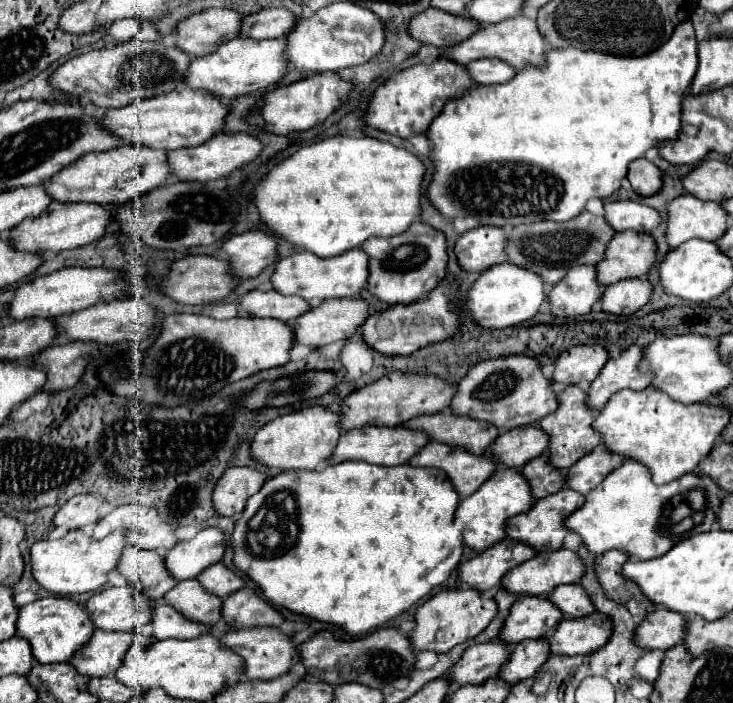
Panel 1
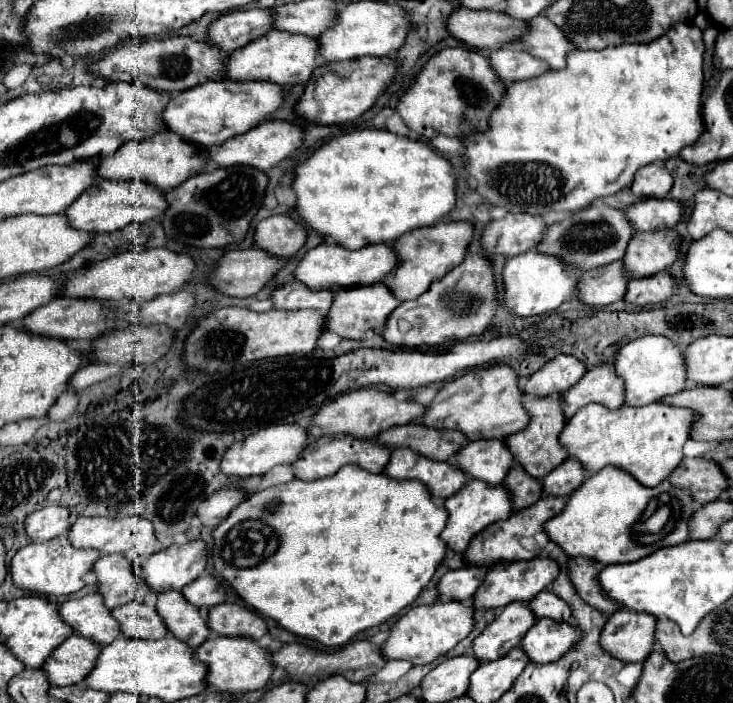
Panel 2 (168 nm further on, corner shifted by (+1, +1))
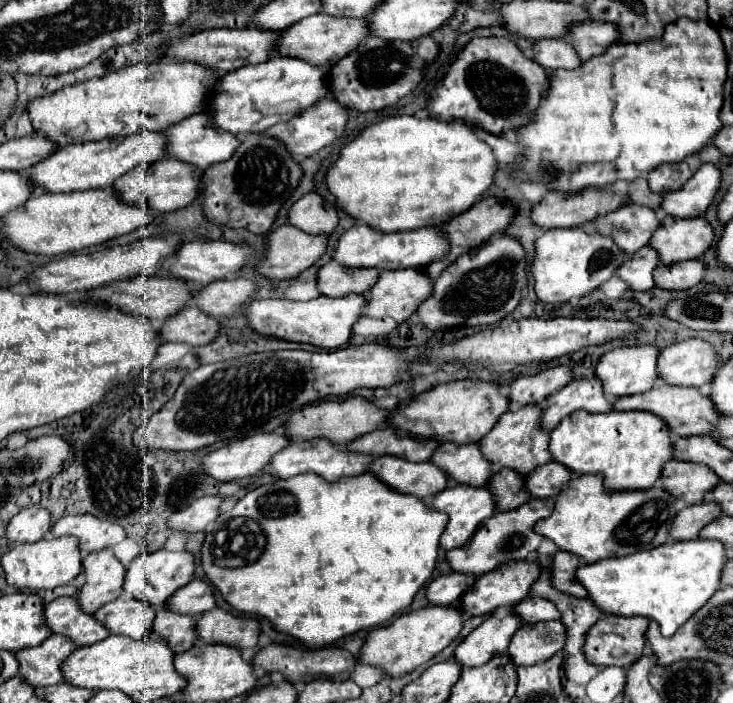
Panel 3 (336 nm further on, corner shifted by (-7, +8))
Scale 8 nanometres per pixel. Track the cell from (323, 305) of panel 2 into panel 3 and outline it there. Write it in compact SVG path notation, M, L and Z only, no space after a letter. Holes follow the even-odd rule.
M333 260L319 268L317 272L317 288L321 296L329 298L343 298L347 294L365 294L367 286L377 280L375 270L367 272L367 268L357 268L351 272L351 268L343 268L341 264L335 264Z

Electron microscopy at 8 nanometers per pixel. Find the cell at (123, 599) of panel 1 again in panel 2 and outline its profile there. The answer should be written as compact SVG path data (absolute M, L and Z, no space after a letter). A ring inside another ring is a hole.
M93 593L83 599L69 599L59 605L59 617L85 639L105 647L115 641L121 631L119 623L111 617L111 611L103 605L103 599Z

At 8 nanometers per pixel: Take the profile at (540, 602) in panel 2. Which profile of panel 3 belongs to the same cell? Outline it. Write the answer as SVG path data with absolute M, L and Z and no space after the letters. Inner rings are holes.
M529 596L523 602L519 602L515 606L515 612L527 622L545 622L545 620L559 620L561 612L555 608L555 604L547 598L539 598L539 596Z

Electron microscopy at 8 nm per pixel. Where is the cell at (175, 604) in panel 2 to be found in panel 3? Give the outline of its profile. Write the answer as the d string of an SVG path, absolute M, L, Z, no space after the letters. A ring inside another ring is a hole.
M161 606L157 610L153 630L155 630L155 634L169 640L171 650L175 654L179 654L179 652L185 652L191 646L195 646L195 642L199 638L195 624L197 624L197 618L193 618L189 614L179 614L179 612L169 610L167 606Z

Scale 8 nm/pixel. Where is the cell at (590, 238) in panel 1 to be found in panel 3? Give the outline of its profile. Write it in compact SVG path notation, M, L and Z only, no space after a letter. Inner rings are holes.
M627 202L617 210L597 216L581 228L587 234L609 236L625 254L635 254L639 248L647 246L657 224L659 220L651 208Z

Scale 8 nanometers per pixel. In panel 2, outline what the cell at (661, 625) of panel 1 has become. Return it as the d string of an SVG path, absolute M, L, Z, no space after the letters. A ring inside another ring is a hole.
M619 609L601 631L601 647L623 663L645 661L655 643L655 623L657 619L647 613Z

